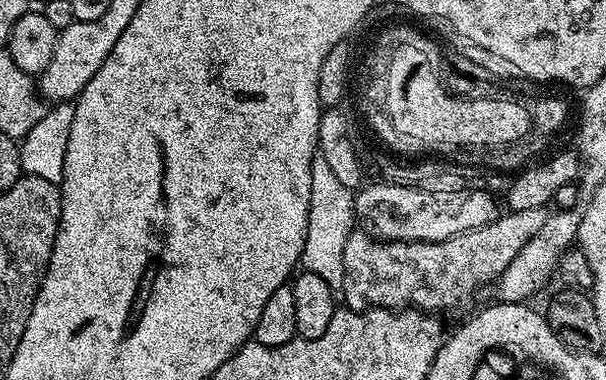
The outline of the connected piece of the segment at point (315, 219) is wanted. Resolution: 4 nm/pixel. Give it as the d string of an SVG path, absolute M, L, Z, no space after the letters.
M320 154L311 162L311 206L307 218L307 238L299 261L304 271L319 274L327 286L340 290L343 286L343 246L347 238L355 231L355 213L353 211L354 189L343 186L339 177L331 171L331 166Z

